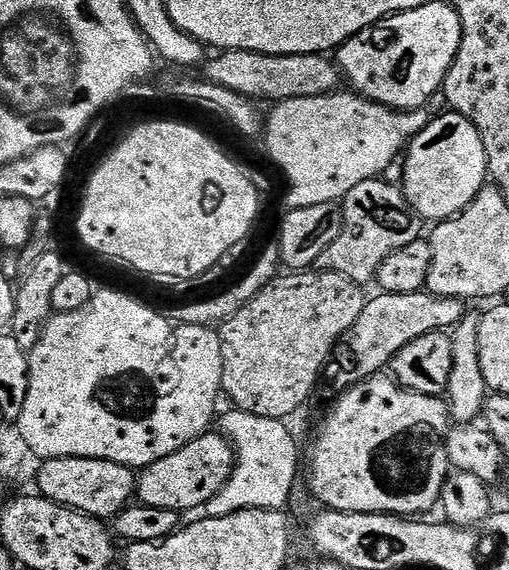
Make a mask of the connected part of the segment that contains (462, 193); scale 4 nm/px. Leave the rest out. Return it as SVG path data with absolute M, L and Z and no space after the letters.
M451 110L445 113L445 116L432 118L428 125L410 141L402 160L402 163L404 162L404 181L402 181L404 197L424 222L453 220L459 212L466 210L466 206L470 206L470 202L474 202L474 198L490 180L486 146L482 146L482 138L478 130L470 121L462 118L462 114Z

